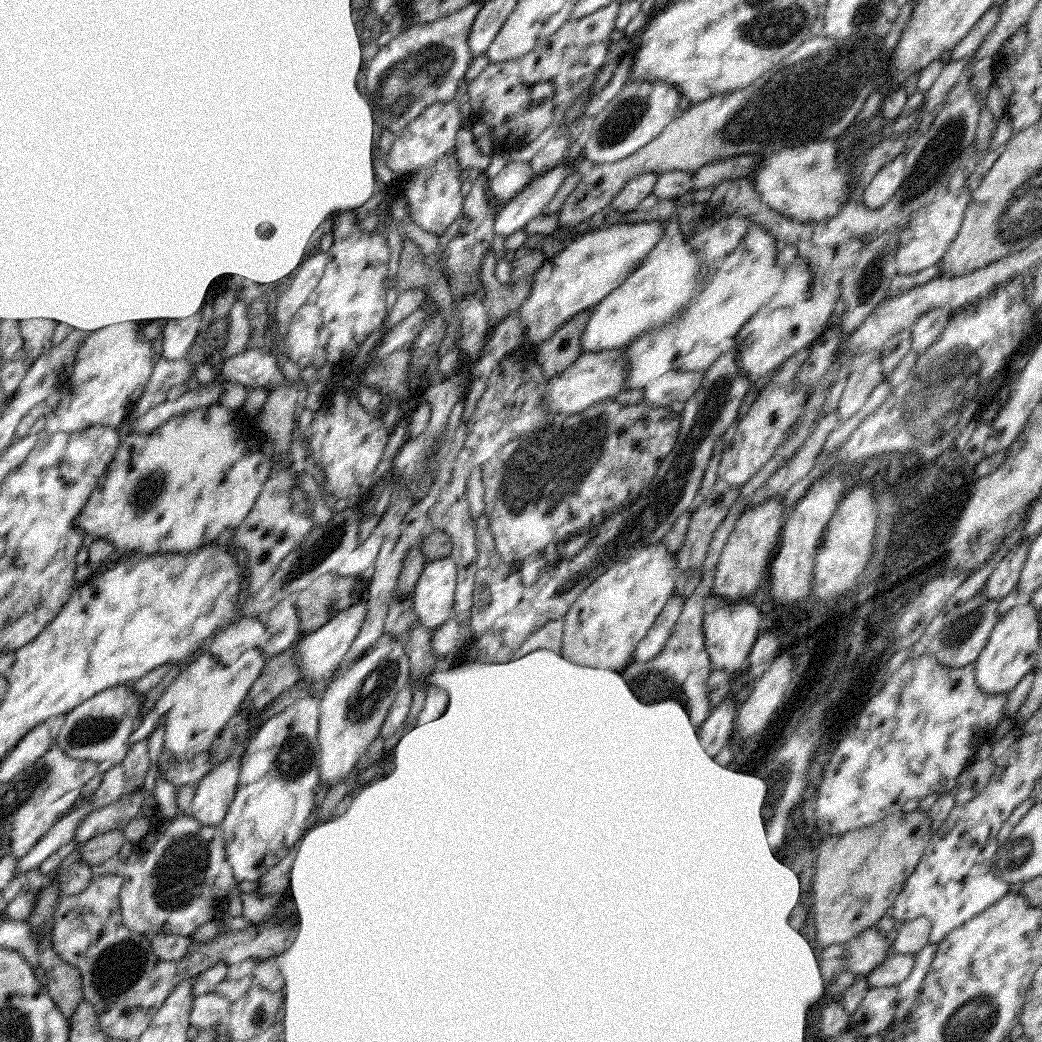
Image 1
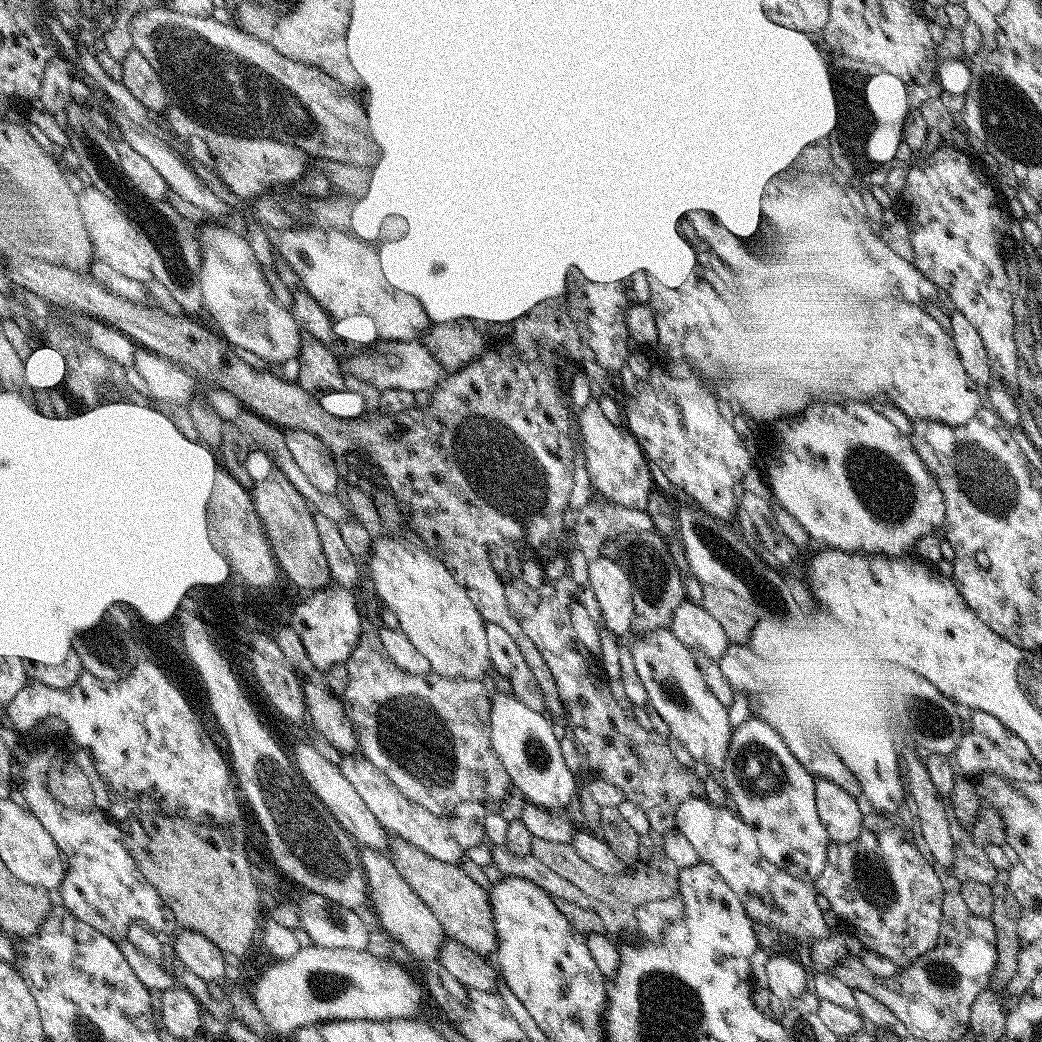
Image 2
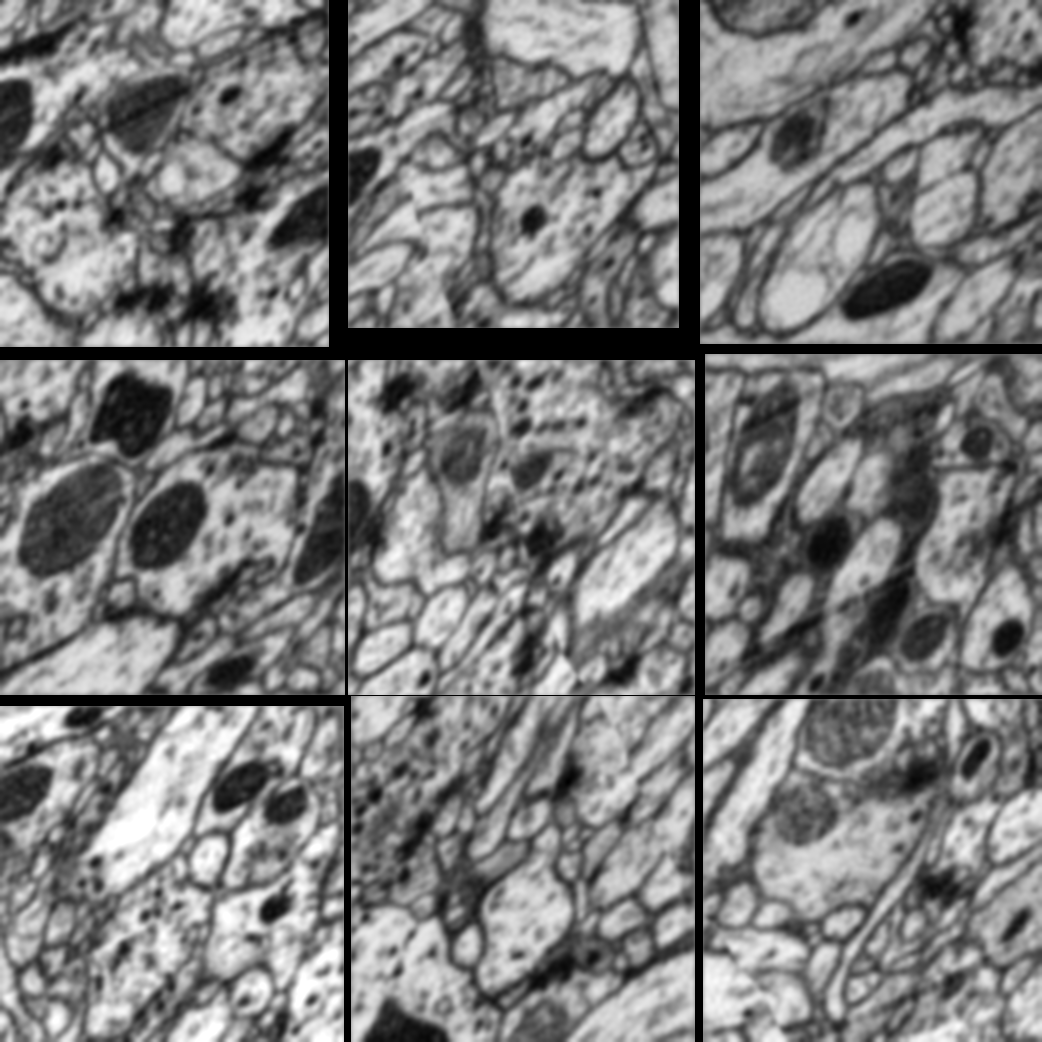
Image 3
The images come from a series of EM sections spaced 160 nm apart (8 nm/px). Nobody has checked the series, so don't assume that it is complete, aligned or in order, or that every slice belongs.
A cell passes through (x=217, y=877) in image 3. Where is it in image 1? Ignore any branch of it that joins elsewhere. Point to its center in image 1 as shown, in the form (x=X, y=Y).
(x=215, y=793)

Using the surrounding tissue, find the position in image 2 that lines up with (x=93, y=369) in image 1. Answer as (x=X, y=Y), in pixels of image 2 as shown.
(x=933, y=359)

